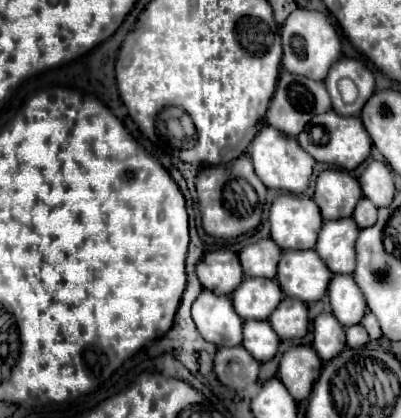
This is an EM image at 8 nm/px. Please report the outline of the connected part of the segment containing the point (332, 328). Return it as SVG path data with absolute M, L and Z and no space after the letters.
M322 313L314 319L314 349L318 351L320 359L326 363L334 359L346 347L344 327L334 319L332 313Z

